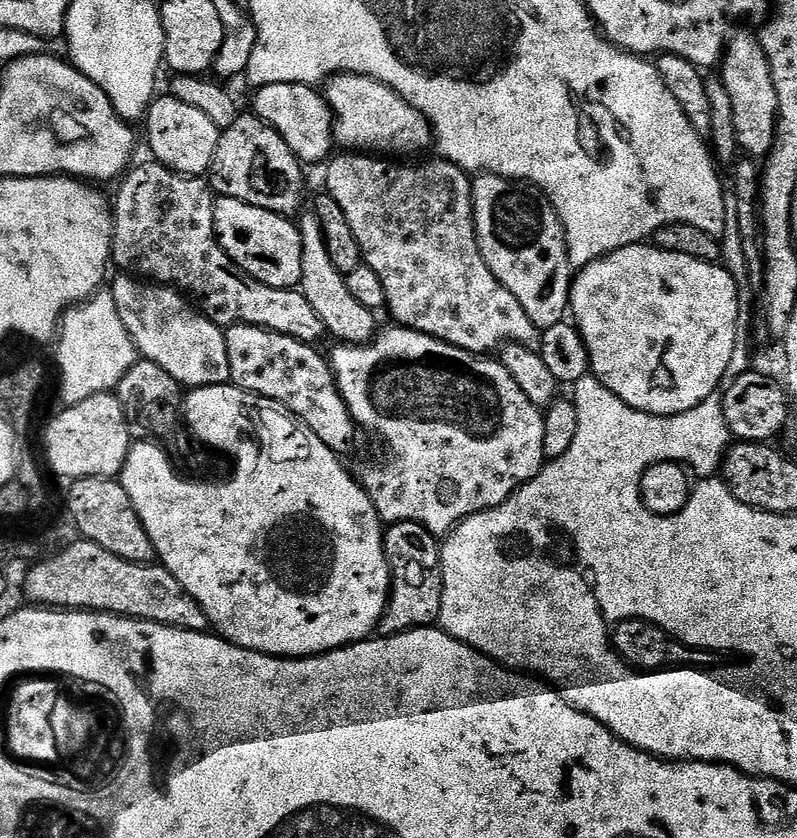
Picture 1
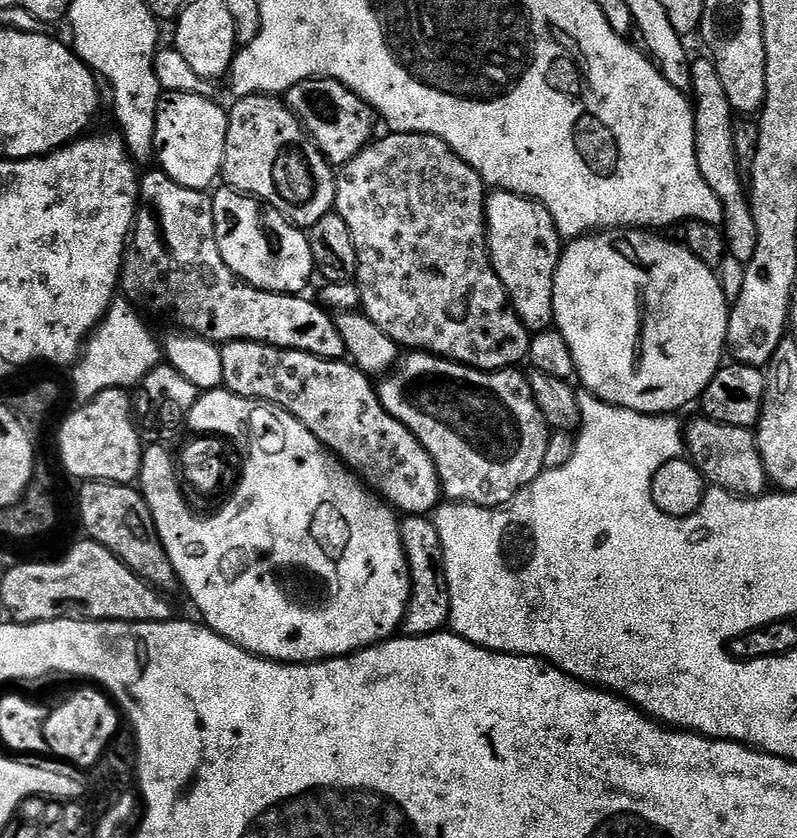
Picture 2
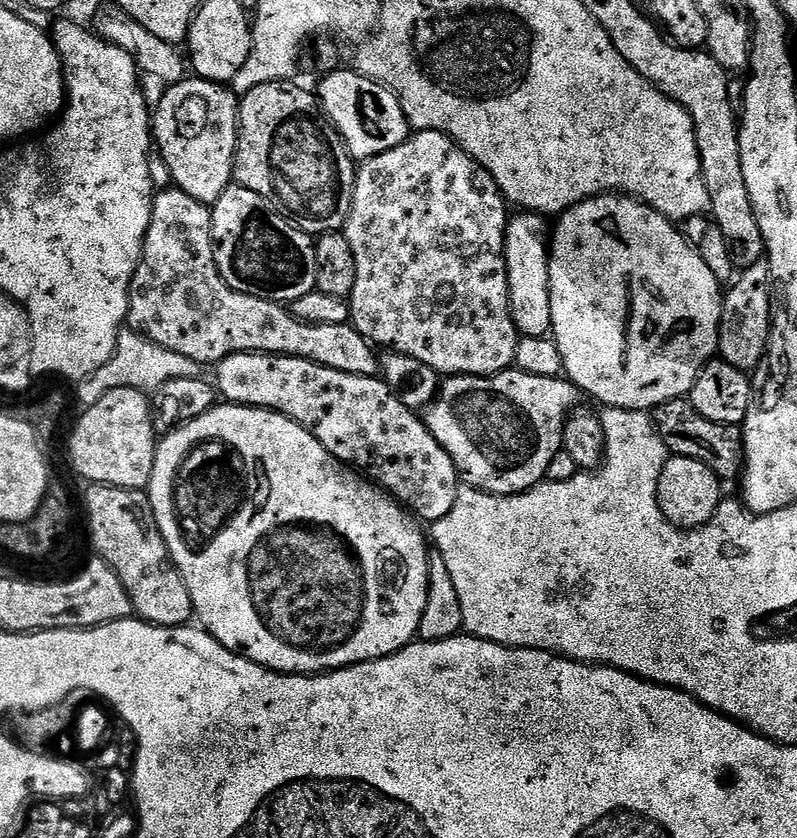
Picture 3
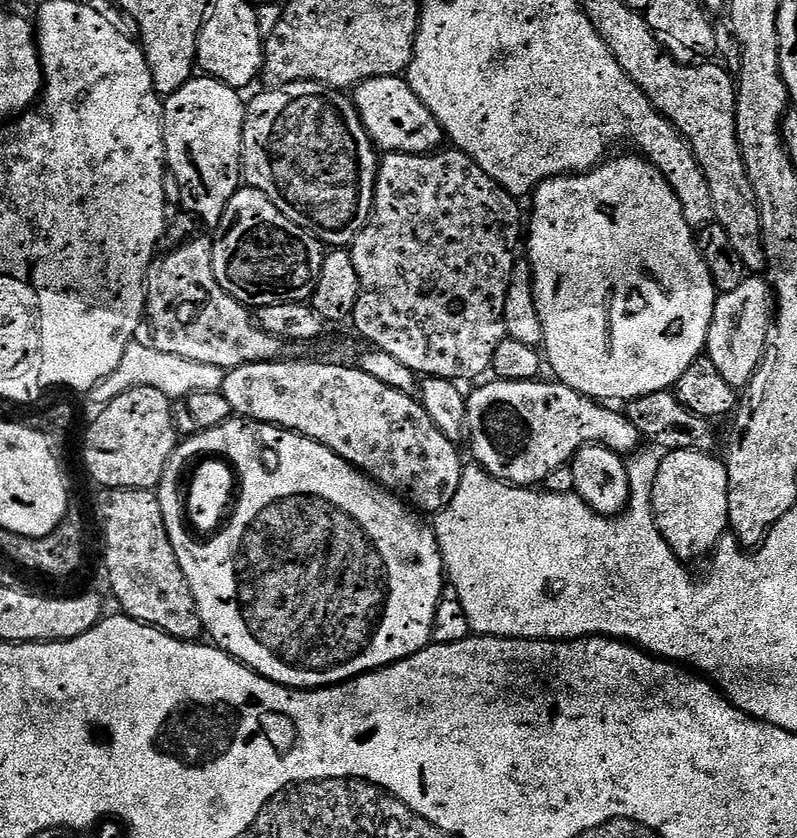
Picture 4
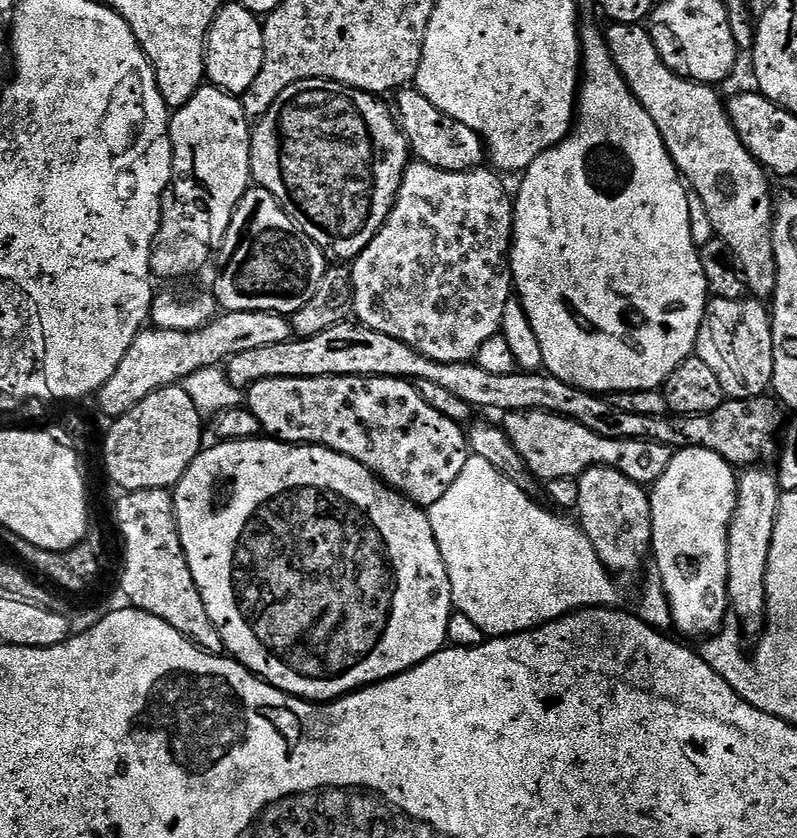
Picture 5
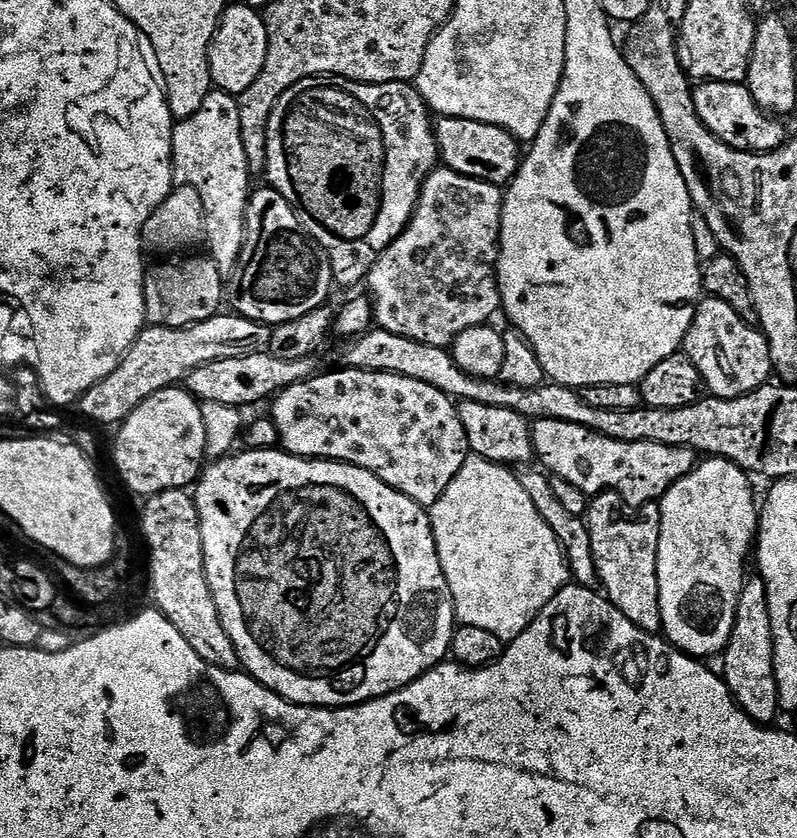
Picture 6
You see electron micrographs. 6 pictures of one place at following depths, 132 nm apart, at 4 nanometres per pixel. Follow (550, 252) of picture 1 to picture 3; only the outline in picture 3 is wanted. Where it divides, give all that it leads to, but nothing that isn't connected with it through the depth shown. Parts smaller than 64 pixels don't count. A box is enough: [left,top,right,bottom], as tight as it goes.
[504,211,552,338]

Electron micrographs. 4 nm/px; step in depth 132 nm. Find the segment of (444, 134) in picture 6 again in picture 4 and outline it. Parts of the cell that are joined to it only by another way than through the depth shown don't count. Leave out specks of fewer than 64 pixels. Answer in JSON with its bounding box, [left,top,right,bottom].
[354,75,445,156]

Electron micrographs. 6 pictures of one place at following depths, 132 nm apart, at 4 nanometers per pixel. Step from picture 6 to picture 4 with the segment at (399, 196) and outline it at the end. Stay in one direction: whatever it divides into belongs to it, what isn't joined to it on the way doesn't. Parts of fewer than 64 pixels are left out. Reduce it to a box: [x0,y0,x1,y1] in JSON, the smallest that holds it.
[242,80,378,246]

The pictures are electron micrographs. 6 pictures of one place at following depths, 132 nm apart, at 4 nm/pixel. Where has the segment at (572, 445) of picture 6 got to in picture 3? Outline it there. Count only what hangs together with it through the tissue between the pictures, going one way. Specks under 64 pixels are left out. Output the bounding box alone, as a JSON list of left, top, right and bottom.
[423,370,582,496]

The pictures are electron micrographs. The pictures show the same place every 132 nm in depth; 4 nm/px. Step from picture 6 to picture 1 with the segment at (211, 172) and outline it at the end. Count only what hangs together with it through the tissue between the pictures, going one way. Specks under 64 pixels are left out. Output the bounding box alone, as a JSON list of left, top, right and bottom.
[147,94,221,178]

